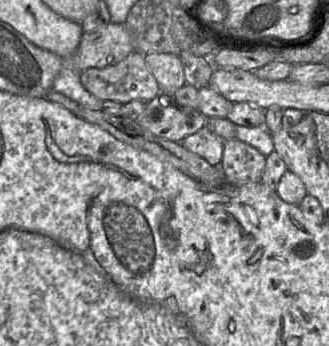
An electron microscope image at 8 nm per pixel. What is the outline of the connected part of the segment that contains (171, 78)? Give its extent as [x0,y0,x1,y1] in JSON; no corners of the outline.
[144,53,186,94]

